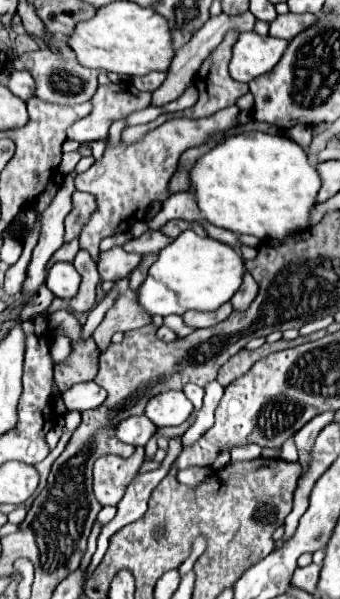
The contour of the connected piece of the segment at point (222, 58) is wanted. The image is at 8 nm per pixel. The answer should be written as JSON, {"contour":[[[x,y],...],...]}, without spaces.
{"contour":[[[231,30],[229,34],[225,34],[221,46],[217,46],[217,50],[213,50],[213,54],[209,54],[209,58],[205,58],[205,62],[201,64],[201,68],[199,68],[199,72],[197,72],[197,76],[195,76],[195,88],[199,90],[199,100],[197,100],[197,104],[191,106],[191,108],[187,108],[187,110],[183,110],[183,112],[171,114],[171,118],[181,118],[181,116],[193,118],[193,120],[197,120],[197,118],[207,118],[207,116],[211,116],[211,114],[215,114],[215,112],[219,112],[219,110],[223,110],[223,108],[227,108],[227,106],[233,106],[239,96],[243,96],[245,92],[249,92],[247,84],[235,82],[235,80],[229,76],[229,72],[227,72],[227,64],[229,64],[229,60],[231,60],[231,48],[233,48],[233,44],[237,42],[237,38],[239,38],[239,34]]]}

